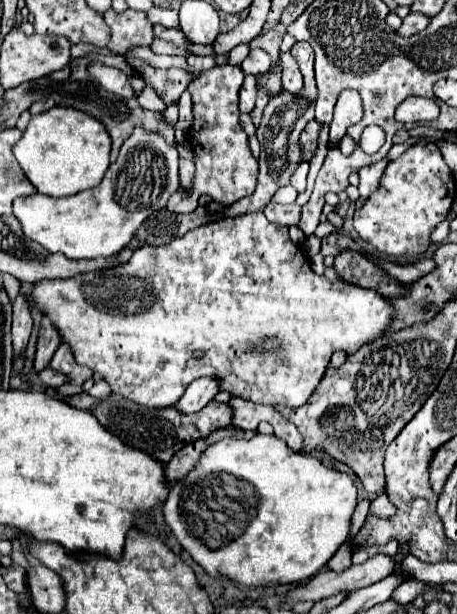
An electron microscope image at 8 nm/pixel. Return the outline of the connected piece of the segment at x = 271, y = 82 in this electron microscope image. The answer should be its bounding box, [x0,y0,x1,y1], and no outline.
[257,61,283,99]

